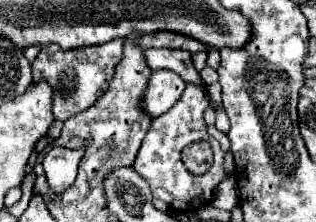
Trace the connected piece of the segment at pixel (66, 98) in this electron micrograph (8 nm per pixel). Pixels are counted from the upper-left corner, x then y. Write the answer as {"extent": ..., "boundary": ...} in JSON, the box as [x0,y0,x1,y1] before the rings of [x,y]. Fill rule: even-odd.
{"extent":[32,39,122,121],"boundary":[[[112,39],[98,47],[80,47],[72,51],[60,51],[56,43],[48,43],[42,47],[38,57],[32,63],[34,81],[46,79],[54,89],[54,117],[58,121],[66,121],[72,115],[88,109],[96,103],[96,99],[108,89],[108,83],[114,75],[114,67],[122,55],[122,39]]]}

